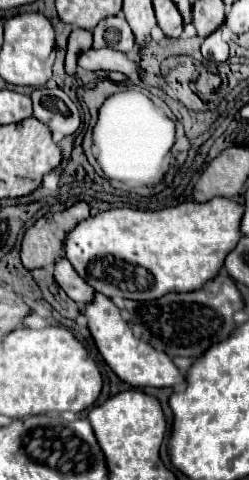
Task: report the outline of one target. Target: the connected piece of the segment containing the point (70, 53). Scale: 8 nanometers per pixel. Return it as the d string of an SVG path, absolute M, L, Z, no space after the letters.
M75 28L69 36L69 44L67 44L67 58L65 58L65 70L69 76L75 76L77 74L77 58L79 54L91 50L91 32L87 30L79 30Z

